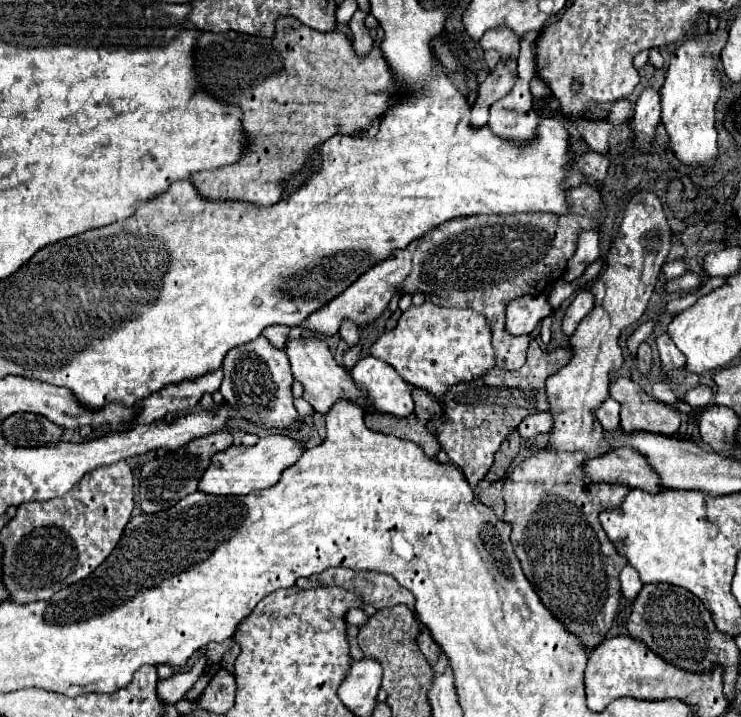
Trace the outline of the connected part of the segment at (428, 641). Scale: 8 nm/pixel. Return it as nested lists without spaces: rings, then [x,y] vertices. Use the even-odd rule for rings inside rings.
[[[420,625],[420,649],[422,649],[422,653],[428,657],[428,663],[430,665],[434,665],[440,657],[442,657],[442,649],[432,641],[432,637],[430,637],[430,633],[428,633],[428,629],[426,627],[422,627]]]

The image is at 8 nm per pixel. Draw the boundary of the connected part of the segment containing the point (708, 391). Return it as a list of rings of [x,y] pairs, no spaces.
[[[698,385],[684,395],[684,401],[692,407],[706,407],[714,399],[714,391],[710,385]]]

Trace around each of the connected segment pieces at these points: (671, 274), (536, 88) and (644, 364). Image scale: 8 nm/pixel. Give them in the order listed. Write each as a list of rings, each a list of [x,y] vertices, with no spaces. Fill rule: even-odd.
[[[684,259],[668,261],[668,263],[664,263],[664,269],[662,269],[662,273],[664,273],[666,279],[676,279],[676,277],[680,277],[684,271],[686,271],[686,263],[684,263]]]
[[[534,77],[534,79],[532,79],[530,89],[532,89],[534,99],[544,99],[544,97],[548,97],[548,95],[550,95],[550,89],[546,87],[546,83],[544,83],[540,77]]]
[[[642,343],[638,347],[638,367],[644,375],[650,373],[650,365],[652,365],[652,349],[648,343]]]

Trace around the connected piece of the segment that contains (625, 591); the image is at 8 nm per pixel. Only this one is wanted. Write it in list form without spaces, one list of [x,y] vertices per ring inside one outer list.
[[[626,565],[622,569],[622,573],[620,573],[620,583],[622,583],[622,595],[624,595],[624,599],[626,601],[634,601],[636,595],[638,595],[638,591],[640,591],[640,587],[642,587],[636,569],[632,569],[630,565]]]

